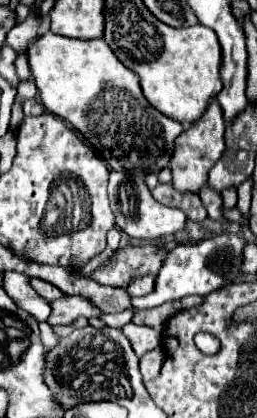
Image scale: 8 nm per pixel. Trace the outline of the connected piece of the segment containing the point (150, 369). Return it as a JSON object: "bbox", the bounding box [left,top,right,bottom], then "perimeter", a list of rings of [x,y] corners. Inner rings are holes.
{"bbox":[140,347,164,383],"perimeter":[[[160,347],[156,351],[152,351],[150,355],[144,355],[140,359],[140,371],[142,371],[144,383],[148,383],[150,379],[154,379],[156,373],[160,373],[162,363],[164,363],[164,351]]]}

